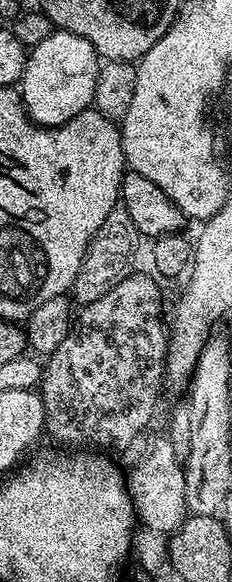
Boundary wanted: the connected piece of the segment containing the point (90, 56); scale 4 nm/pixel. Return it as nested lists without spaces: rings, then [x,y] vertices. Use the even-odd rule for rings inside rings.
[[[53,30],[50,38],[46,38],[46,42],[38,42],[38,46],[34,46],[28,52],[24,76],[18,85],[19,94],[24,100],[24,109],[37,124],[42,124],[46,128],[57,128],[60,124],[70,122],[70,118],[74,118],[79,112],[89,111],[96,98],[96,83],[101,63],[101,57],[97,56],[94,46],[90,46],[86,38],[78,34]]]

